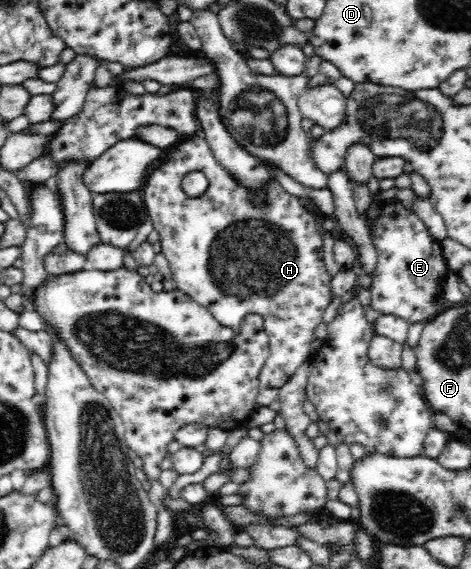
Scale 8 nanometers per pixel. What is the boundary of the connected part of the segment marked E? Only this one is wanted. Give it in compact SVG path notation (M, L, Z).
M392 201L370 224L373 245L379 251L376 267L370 274L371 308L381 315L393 314L409 324L427 322L439 315L441 310L450 309L451 301L443 294L443 280L450 268L441 242L432 236L421 218L403 204Z

